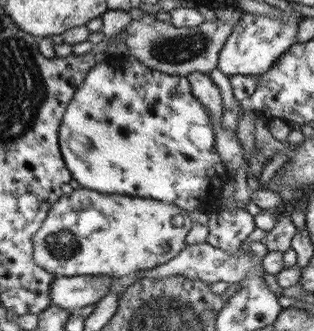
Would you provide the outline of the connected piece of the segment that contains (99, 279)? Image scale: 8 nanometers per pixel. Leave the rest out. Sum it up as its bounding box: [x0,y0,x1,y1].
[48,276,111,312]

